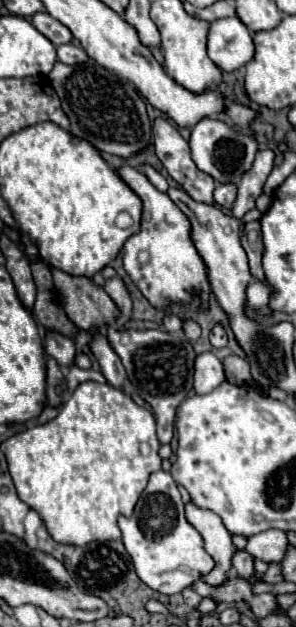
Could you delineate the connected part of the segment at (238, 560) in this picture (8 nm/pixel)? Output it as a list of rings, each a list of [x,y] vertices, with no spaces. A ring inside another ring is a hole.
[[[235,552],[235,556],[233,556],[233,568],[237,570],[237,574],[243,580],[249,580],[255,574],[253,556],[249,556],[249,552]]]

